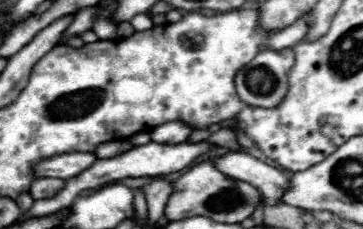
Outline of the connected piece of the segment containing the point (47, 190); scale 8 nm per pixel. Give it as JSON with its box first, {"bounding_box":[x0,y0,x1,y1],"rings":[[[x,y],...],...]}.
{"bounding_box":[30,178,64,200],"rings":[[[34,178],[34,182],[30,184],[30,196],[32,196],[34,200],[50,198],[50,196],[54,196],[62,186],[64,186],[64,180],[60,180],[60,178]]]}

